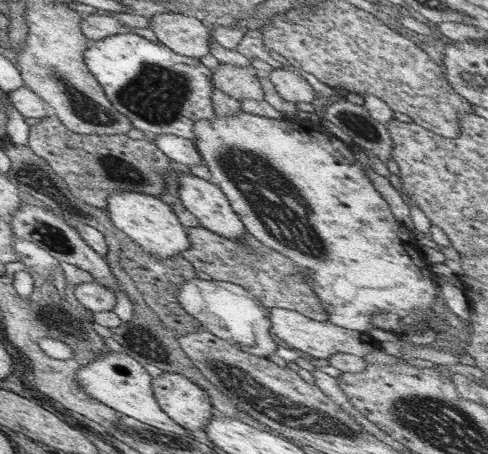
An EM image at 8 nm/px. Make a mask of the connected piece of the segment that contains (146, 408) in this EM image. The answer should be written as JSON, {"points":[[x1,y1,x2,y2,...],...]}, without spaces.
{"points":[[109,349,97,356,95,360,77,370,77,383,81,389,91,395,93,399,101,401,106,407,115,410,119,414,129,415,137,421,147,423,159,429,163,429,171,434,179,434,189,437,189,431,181,427,179,423,173,421,163,410,160,409,158,401,153,394,153,376,147,372,147,369,140,361,133,357]]}

